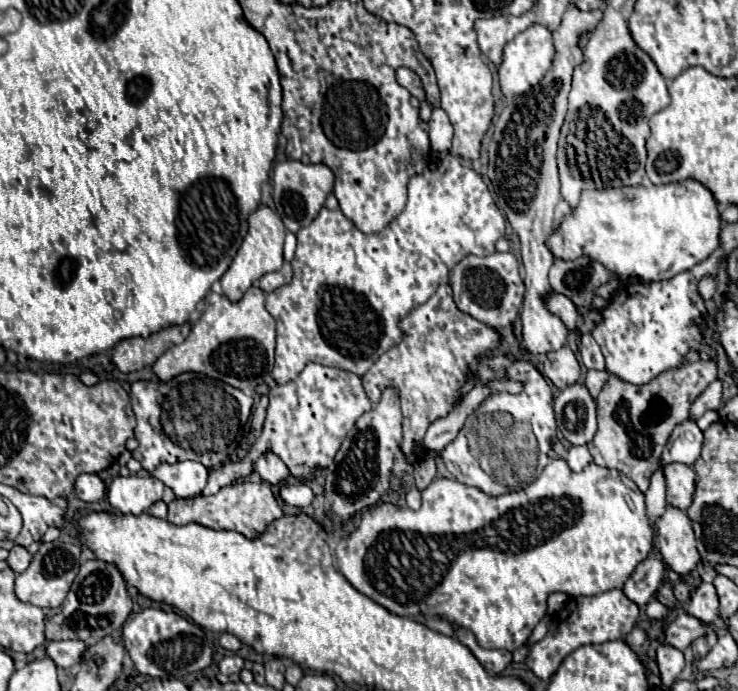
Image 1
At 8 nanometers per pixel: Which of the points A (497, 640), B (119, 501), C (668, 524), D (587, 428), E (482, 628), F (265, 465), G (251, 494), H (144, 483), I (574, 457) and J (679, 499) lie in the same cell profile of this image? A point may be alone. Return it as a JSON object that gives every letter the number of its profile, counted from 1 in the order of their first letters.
{"A":1,"B":2,"C":3,"D":4,"E":1,"F":5,"G":6,"H":2,"I":7,"J":8}

